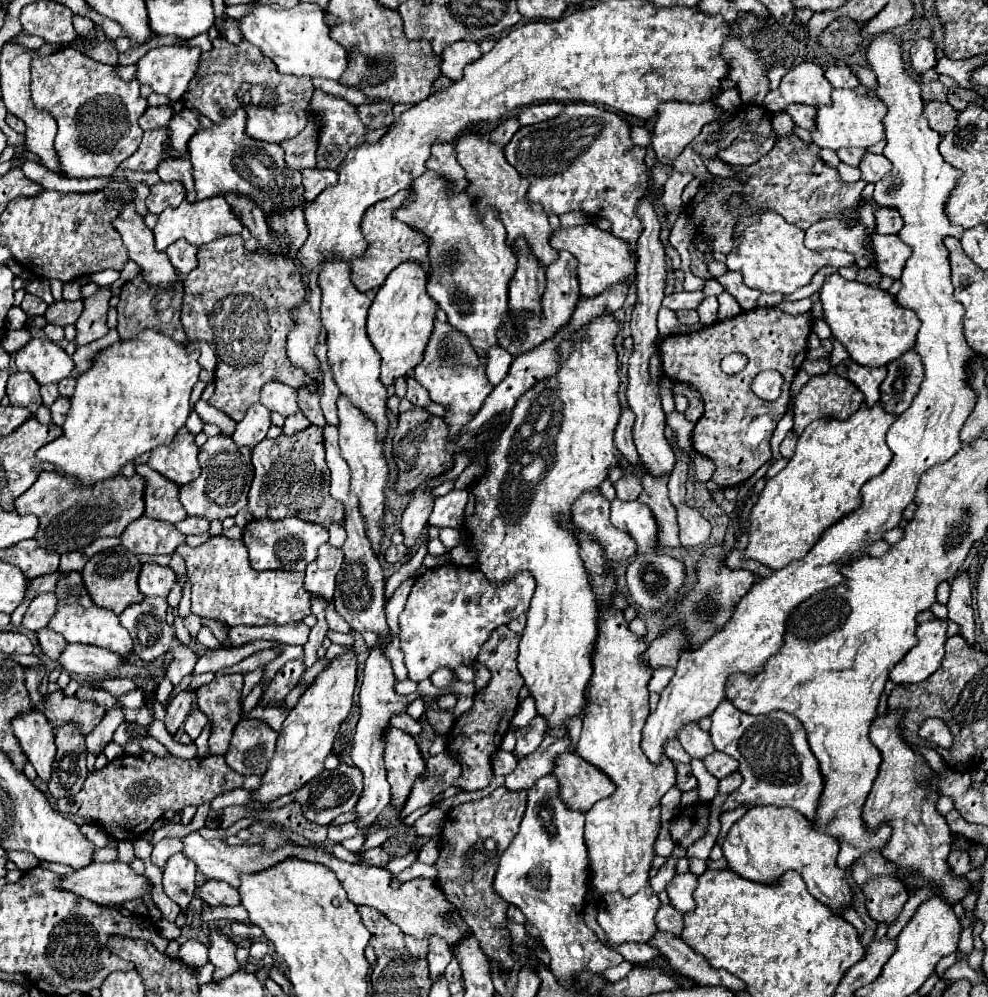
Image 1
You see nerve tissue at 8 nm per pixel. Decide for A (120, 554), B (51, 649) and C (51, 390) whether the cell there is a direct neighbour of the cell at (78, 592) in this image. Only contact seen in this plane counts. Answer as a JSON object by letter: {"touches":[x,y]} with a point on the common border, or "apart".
{"A":{"touches":[91,597]},"B":{"touches":[58,633]},"C":"apart"}

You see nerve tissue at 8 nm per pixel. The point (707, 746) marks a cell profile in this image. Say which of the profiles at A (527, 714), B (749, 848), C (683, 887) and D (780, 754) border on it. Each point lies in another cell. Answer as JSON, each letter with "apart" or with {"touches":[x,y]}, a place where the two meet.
{"A":"apart","B":"apart","C":"apart","D":{"touches":[712,741]}}

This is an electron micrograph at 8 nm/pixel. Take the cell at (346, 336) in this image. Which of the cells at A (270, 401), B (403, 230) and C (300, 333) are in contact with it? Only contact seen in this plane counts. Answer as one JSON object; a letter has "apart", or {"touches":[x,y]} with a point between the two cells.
{"A":"apart","B":{"touches":[354,284]},"C":{"touches":[320,302]}}

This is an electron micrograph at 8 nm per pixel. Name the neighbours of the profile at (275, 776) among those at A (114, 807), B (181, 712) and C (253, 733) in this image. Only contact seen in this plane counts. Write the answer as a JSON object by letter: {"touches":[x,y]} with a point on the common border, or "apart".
{"A":{"touches":[258,786]},"B":"apart","C":{"touches":[272,756]}}

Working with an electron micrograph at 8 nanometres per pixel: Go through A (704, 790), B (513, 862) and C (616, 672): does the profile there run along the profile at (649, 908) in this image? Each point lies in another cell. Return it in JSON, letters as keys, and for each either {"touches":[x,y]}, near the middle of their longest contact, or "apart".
{"A":"apart","B":{"touches":[609,947]},"C":{"touches":[622,894]}}

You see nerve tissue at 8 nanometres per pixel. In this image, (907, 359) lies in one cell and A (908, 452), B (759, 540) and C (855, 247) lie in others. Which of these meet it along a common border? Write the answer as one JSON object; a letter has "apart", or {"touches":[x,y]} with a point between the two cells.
{"A":{"touches":[922,380]},"B":{"touches":[886,410]},"C":"apart"}

